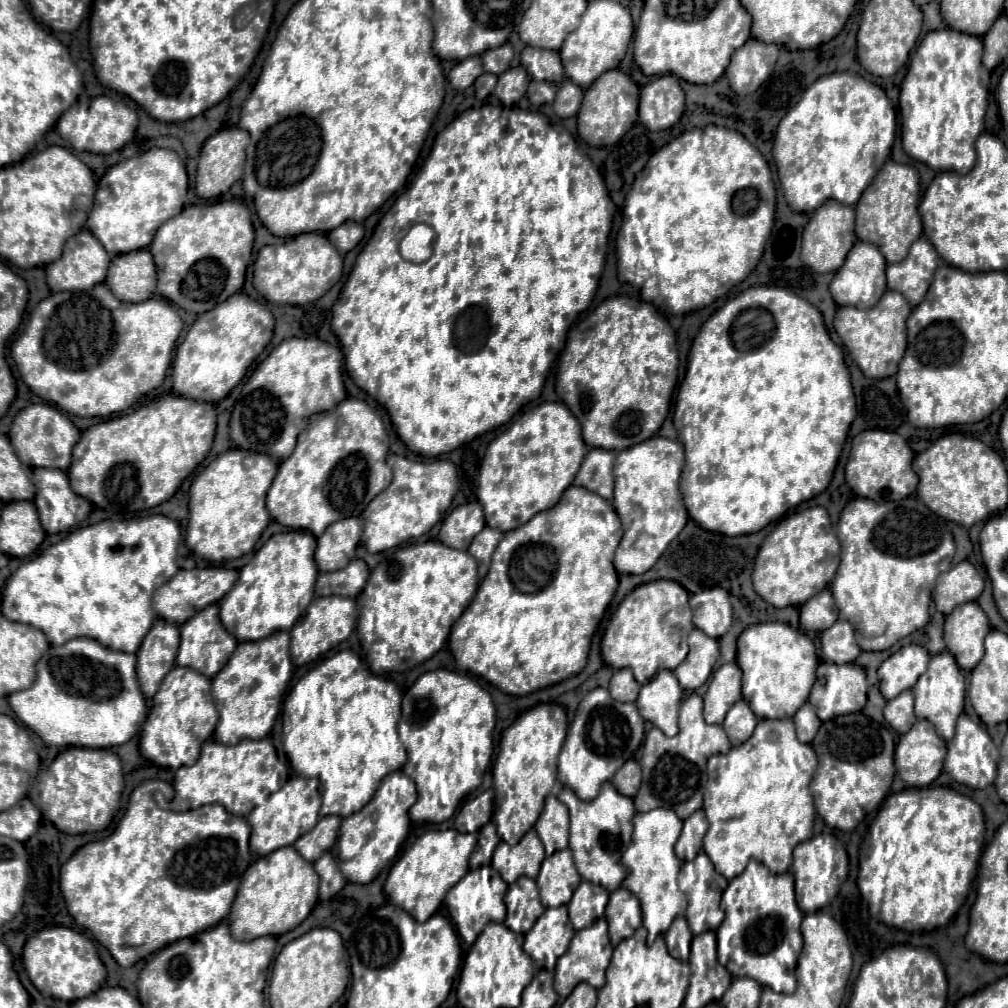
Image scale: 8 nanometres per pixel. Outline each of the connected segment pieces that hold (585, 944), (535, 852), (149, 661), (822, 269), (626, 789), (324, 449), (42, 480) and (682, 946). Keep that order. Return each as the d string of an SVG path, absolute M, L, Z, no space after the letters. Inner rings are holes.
M599 917L593 925L577 931L567 953L563 957L559 957L557 967L555 967L555 991L557 991L557 995L561 999L565 999L573 991L573 987L577 983L583 983L583 981L593 985L595 989L601 989L603 981L605 981L605 969L611 961L611 953L613 953L613 945L609 941L605 917Z
M531 829L513 847L507 847L501 841L499 849L495 849L495 857L493 857L491 865L501 873L505 883L515 883L523 875L535 879L543 857L545 857L543 845L541 845L537 833Z
M157 619L137 651L137 679L145 697L153 697L157 693L163 677L175 665L177 647L179 627Z
M833 199L825 201L817 211L813 211L809 223L803 231L803 249L801 249L801 261L809 265L817 273L833 273L843 265L845 255L857 241L855 237L855 209L841 205Z
M629 759L619 769L619 773L615 773L611 783L615 785L615 789L619 789L619 793L623 793L627 797L635 797L639 785L641 785L641 767L639 767L639 763Z
M347 397L331 411L321 411L309 417L307 429L299 435L291 457L281 461L279 473L267 493L267 509L271 517L291 529L305 529L319 537L327 525L343 517L359 517L369 501L391 483L391 469L385 463L389 437L379 415L361 399Z
M33 469L31 479L37 487L35 507L47 533L69 531L87 519L91 503L85 497L73 493L65 471Z
M683 915L675 917L669 931L665 933L665 941L667 941L667 949L669 949L671 957L687 961L691 939L693 939L693 933L689 931L689 925L687 925L685 917Z

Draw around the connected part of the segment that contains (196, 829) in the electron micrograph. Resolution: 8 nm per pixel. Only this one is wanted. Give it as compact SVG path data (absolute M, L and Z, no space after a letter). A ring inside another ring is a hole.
M161 779L143 781L129 795L127 811L117 823L115 831L105 839L79 847L61 865L59 873L59 887L69 915L77 925L89 929L93 937L109 949L121 967L131 967L161 947L177 939L193 937L223 921L229 915L241 875L251 861L251 827L243 817L227 813L217 803L185 813L165 811L155 803L155 791L159 791L167 801L173 799L171 783Z

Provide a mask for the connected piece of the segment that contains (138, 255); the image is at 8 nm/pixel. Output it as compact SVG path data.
M147 249L117 255L111 261L105 285L123 303L141 303L155 293L155 263Z

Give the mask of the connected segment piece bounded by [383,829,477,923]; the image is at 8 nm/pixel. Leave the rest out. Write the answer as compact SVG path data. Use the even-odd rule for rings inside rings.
M455 829L429 831L421 835L391 867L385 881L385 895L389 903L405 909L419 923L427 921L445 899L447 891L469 871L467 861L477 845L477 837L471 833L459 833Z

